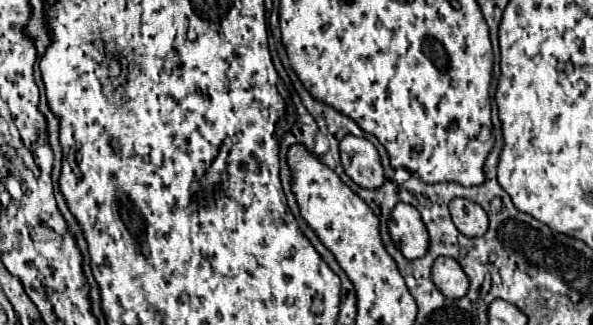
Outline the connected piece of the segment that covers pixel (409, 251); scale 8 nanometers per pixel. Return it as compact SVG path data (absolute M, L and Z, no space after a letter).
M394 205L388 219L388 233L406 259L418 259L428 251L426 225L412 205Z

